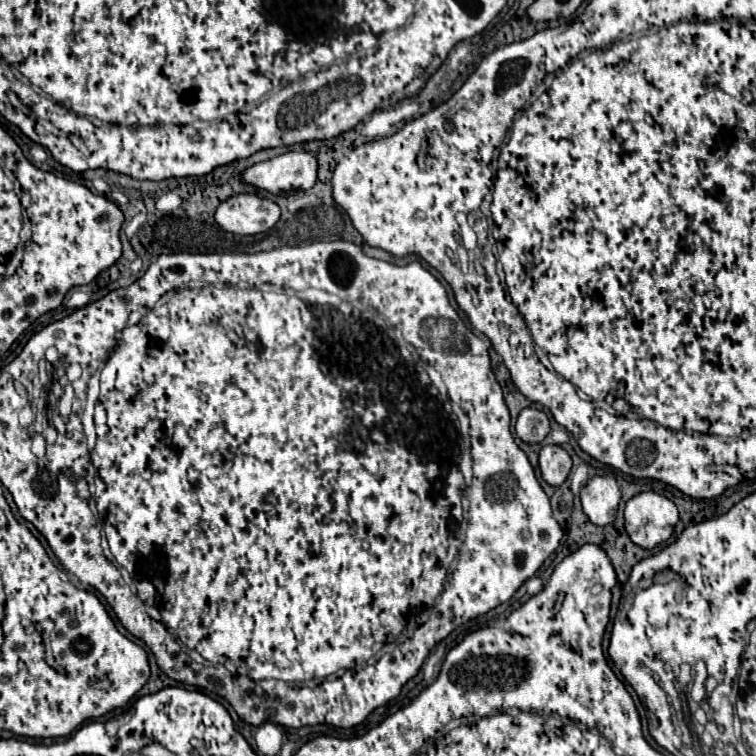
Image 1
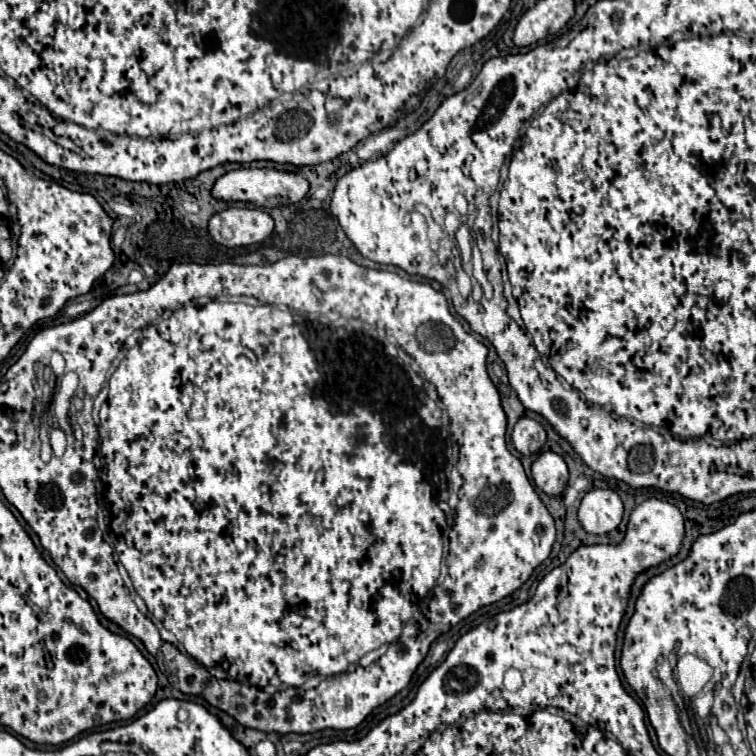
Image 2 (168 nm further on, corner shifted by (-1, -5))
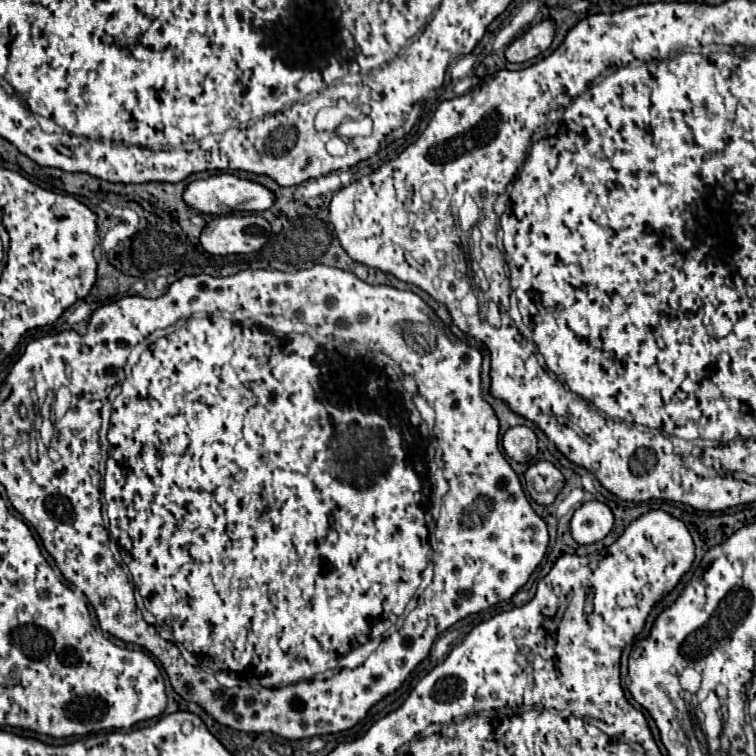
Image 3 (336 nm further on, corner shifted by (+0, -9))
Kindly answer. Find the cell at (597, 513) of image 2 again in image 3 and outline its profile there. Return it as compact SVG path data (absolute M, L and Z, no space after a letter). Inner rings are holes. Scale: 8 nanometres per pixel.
M599 500L585 502L571 518L571 534L579 544L593 544L603 540L613 528L613 512Z

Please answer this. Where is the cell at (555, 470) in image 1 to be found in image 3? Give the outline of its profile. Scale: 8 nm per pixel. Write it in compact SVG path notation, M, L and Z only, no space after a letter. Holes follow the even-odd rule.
M535 462L525 472L525 486L537 504L553 504L563 484L563 474L551 462Z

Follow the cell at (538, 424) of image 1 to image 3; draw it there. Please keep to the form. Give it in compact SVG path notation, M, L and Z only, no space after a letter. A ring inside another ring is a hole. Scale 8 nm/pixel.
M527 426L509 428L503 436L503 448L505 454L515 462L527 464L537 456L537 436Z

